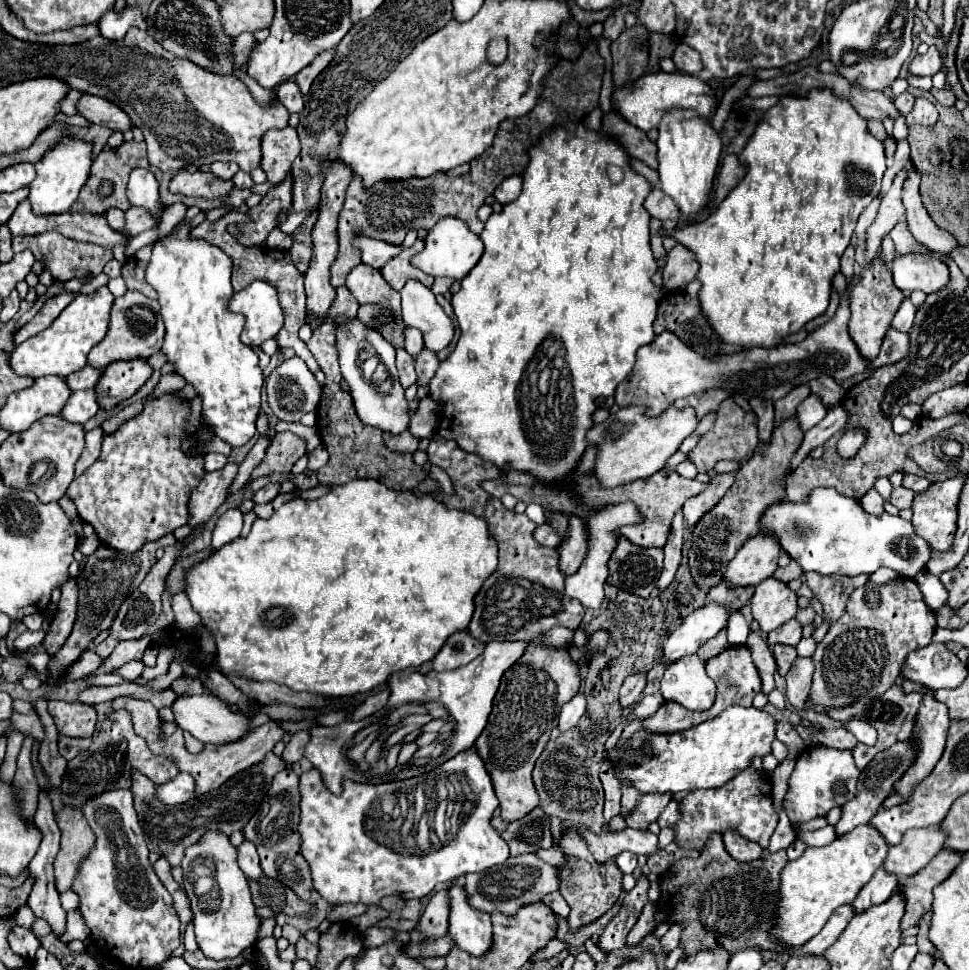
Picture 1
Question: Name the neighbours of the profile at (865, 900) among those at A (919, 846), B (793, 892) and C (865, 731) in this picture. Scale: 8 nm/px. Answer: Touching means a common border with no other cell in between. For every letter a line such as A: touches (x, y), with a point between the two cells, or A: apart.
A: touches (890, 873)
B: touches (864, 885)
C: apart

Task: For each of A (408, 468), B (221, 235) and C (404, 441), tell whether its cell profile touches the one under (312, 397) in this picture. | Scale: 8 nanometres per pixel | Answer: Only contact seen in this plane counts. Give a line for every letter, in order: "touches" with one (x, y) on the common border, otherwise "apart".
A: touches (320, 398)
B: touches (304, 362)
C: apart

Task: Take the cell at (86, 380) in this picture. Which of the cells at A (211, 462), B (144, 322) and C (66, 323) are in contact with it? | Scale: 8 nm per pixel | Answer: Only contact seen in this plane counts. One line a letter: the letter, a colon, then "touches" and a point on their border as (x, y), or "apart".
A: apart
B: touches (94, 367)
C: touches (75, 371)

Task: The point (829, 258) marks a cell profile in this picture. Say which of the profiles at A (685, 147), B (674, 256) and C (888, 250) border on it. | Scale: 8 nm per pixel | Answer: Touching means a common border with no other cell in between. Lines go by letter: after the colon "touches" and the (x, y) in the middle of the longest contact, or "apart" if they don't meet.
A: touches (700, 216)
B: touches (694, 256)
C: apart

